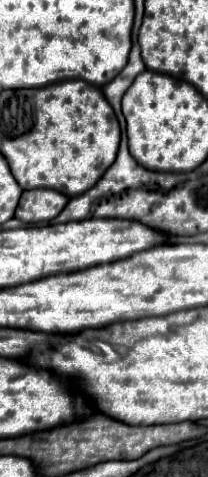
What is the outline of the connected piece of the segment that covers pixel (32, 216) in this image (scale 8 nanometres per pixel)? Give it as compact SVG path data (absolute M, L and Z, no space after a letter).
M54 189L24 191L16 209L16 217L24 223L50 221L64 209L66 203L68 197L64 197L64 193L56 193Z

